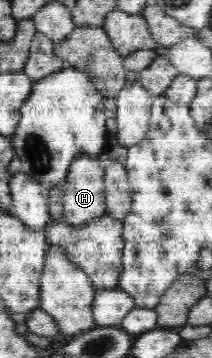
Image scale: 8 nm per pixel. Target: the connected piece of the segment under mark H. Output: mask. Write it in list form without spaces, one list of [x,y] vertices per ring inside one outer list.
[[[90,154],[78,155],[71,163],[70,171],[64,181],[63,220],[76,230],[86,228],[96,219],[107,213],[105,204],[104,156],[92,157]]]

